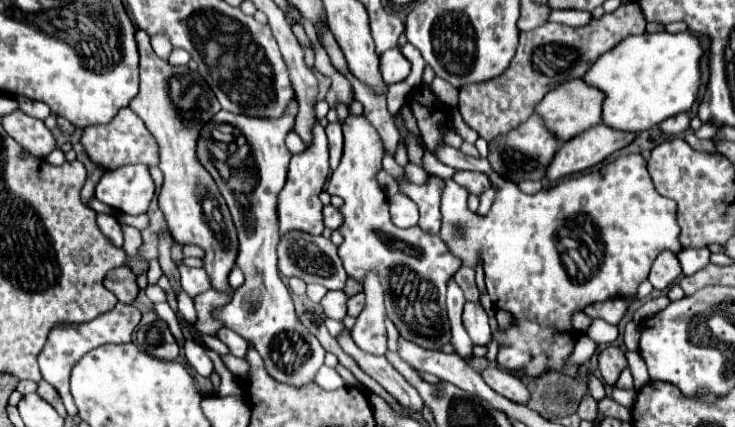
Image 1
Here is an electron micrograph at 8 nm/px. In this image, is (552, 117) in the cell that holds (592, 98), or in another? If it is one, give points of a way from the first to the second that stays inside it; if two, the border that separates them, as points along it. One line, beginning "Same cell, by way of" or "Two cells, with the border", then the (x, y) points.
Same cell, by way of (573, 106)

